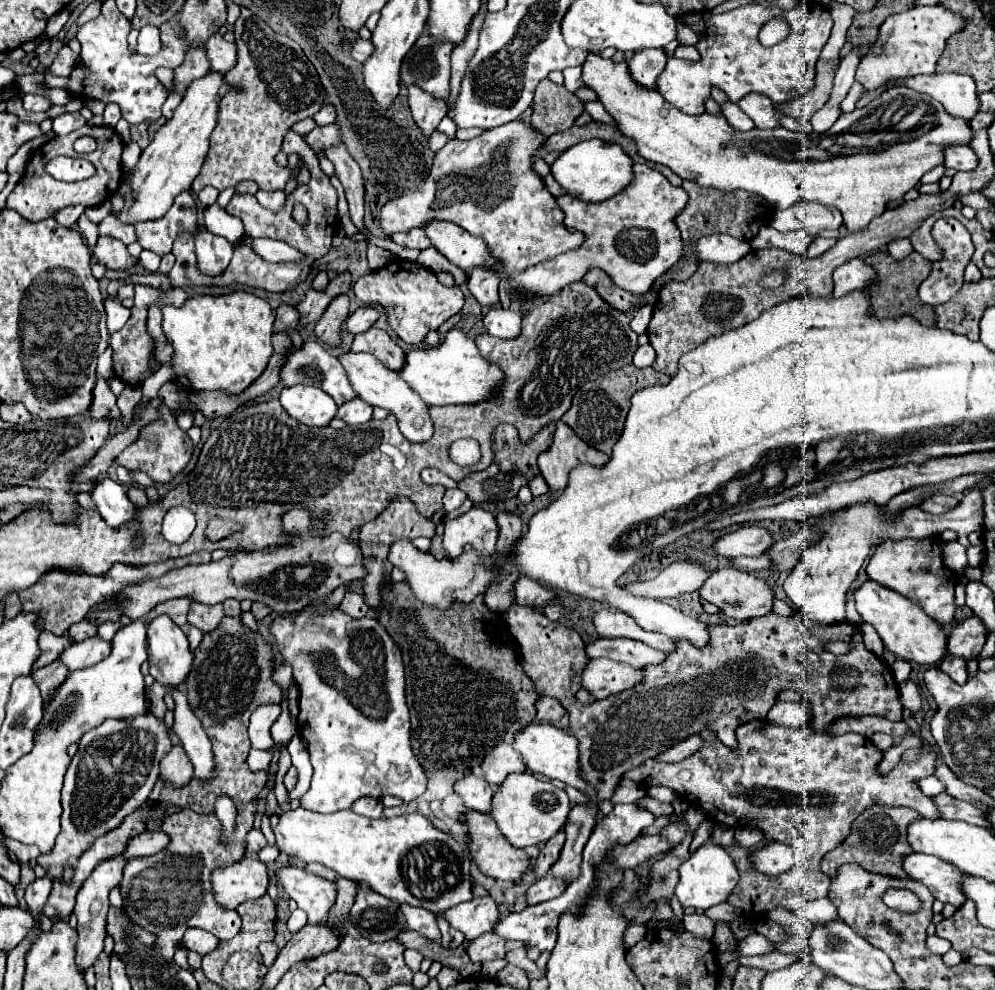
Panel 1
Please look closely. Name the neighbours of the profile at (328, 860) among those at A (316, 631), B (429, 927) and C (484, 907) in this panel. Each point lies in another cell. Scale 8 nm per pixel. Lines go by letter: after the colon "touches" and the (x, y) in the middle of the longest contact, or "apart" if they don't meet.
A: touches (323, 812)
B: touches (422, 907)
C: touches (455, 905)

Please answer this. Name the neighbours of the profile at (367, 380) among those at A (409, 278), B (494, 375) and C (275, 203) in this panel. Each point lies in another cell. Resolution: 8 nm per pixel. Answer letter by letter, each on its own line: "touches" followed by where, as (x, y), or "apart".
A: apart
B: touches (412, 389)
C: apart

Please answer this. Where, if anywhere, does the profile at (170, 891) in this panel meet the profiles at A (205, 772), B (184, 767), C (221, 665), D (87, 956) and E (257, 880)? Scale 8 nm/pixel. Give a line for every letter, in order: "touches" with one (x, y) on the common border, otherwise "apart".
A: apart
B: apart
C: touches (195, 811)
D: touches (122, 872)
E: touches (212, 882)

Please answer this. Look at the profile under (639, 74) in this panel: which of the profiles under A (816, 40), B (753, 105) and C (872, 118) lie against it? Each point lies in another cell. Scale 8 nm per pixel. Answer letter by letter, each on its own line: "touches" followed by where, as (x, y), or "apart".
A: touches (660, 73)
B: apart
C: touches (635, 79)

